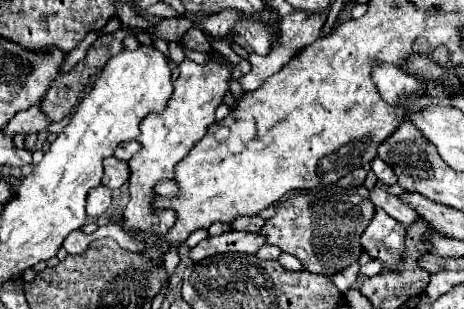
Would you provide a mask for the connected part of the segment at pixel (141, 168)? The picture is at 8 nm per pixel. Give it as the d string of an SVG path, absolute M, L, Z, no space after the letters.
M214 52L208 54L210 58L204 64L196 64L190 60L184 60L180 64L180 74L174 80L174 92L164 108L164 112L156 114L150 112L142 124L140 124L140 138L138 142L142 148L128 160L130 166L130 202L124 210L124 232L136 238L136 234L146 232L150 238L146 240L146 254L154 258L156 262L162 260L162 254L158 250L160 238L156 234L168 232L168 228L176 220L176 212L172 210L156 210L152 200L154 200L154 190L152 186L158 180L172 180L174 176L174 166L194 148L194 144L204 138L206 130L210 124L216 122L216 108L222 104L226 92L228 92L228 80L232 78L232 62L216 58Z

